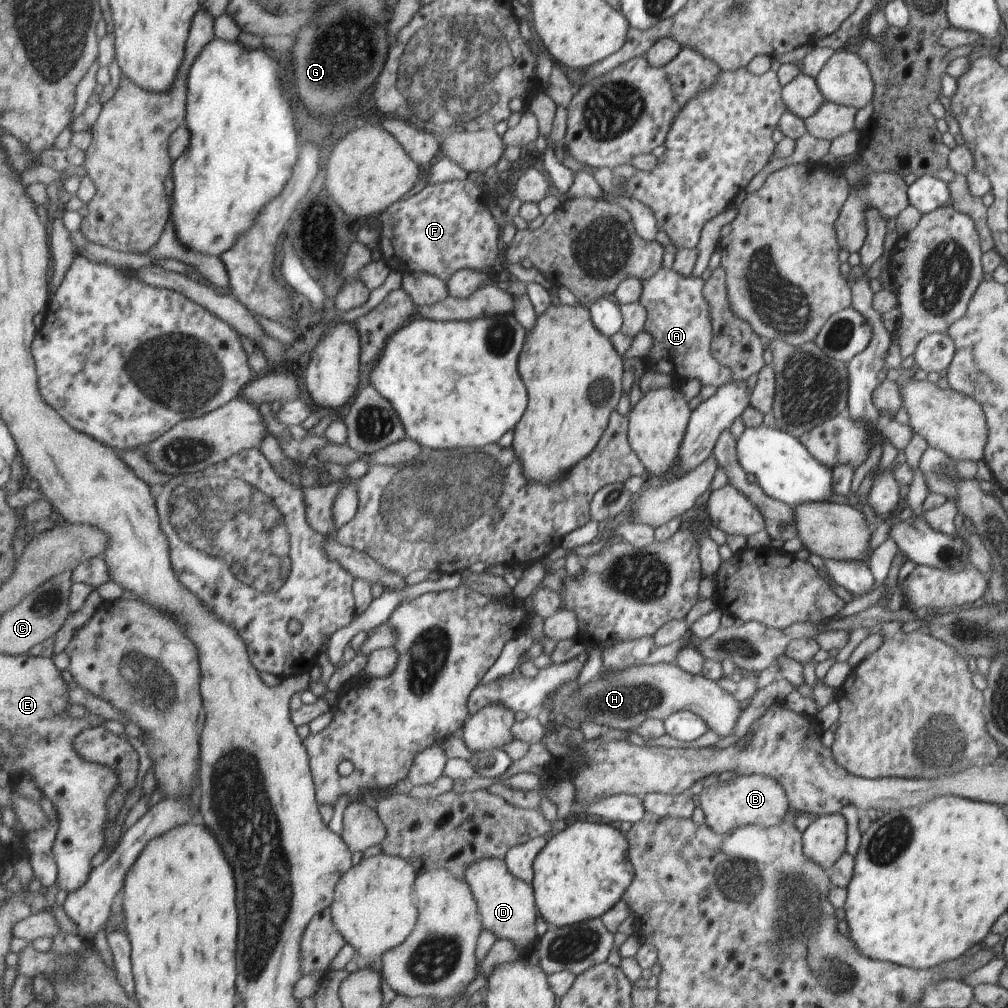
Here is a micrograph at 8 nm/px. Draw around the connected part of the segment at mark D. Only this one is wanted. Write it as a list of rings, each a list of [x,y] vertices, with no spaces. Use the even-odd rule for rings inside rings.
[[[479,860],[467,868],[465,876],[478,901],[478,908],[484,929],[491,931],[498,940],[513,942],[519,952],[527,955],[539,944],[539,936],[535,932],[535,918],[538,905],[535,899],[535,890],[532,884],[520,880],[510,872],[506,860]]]

